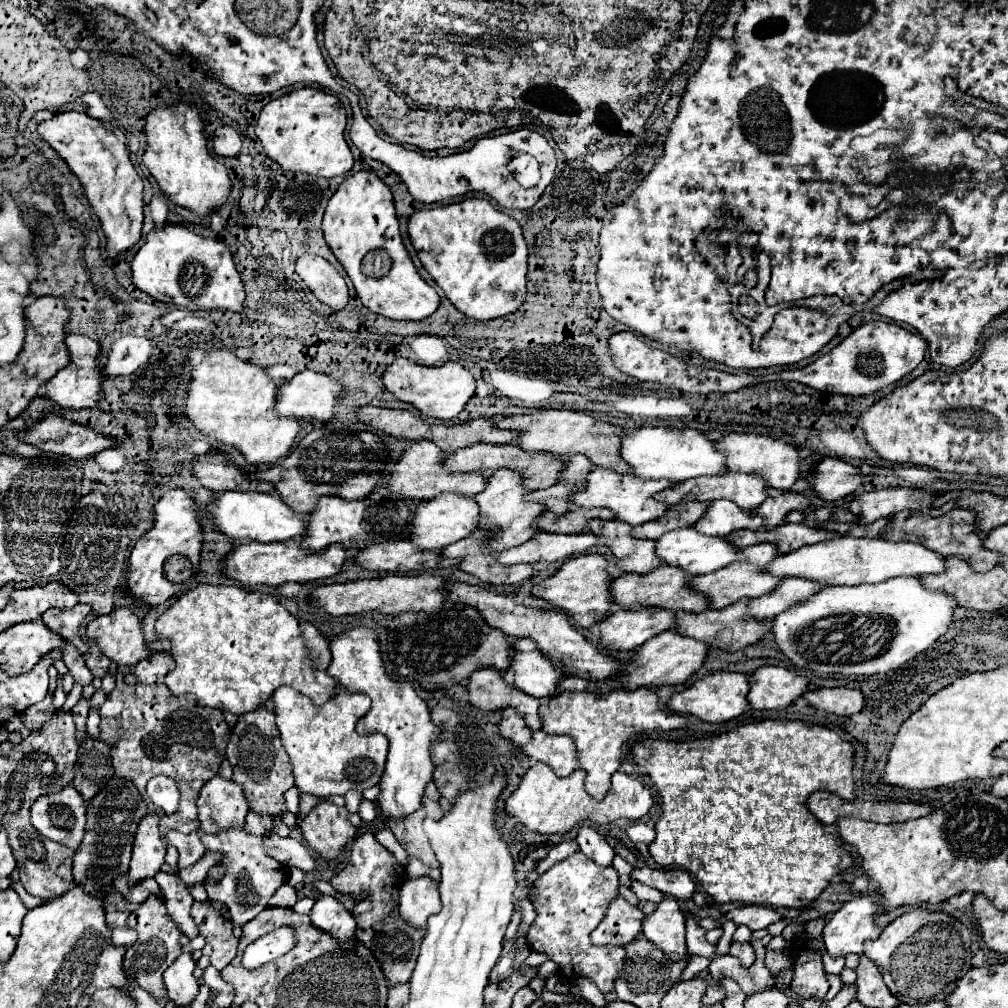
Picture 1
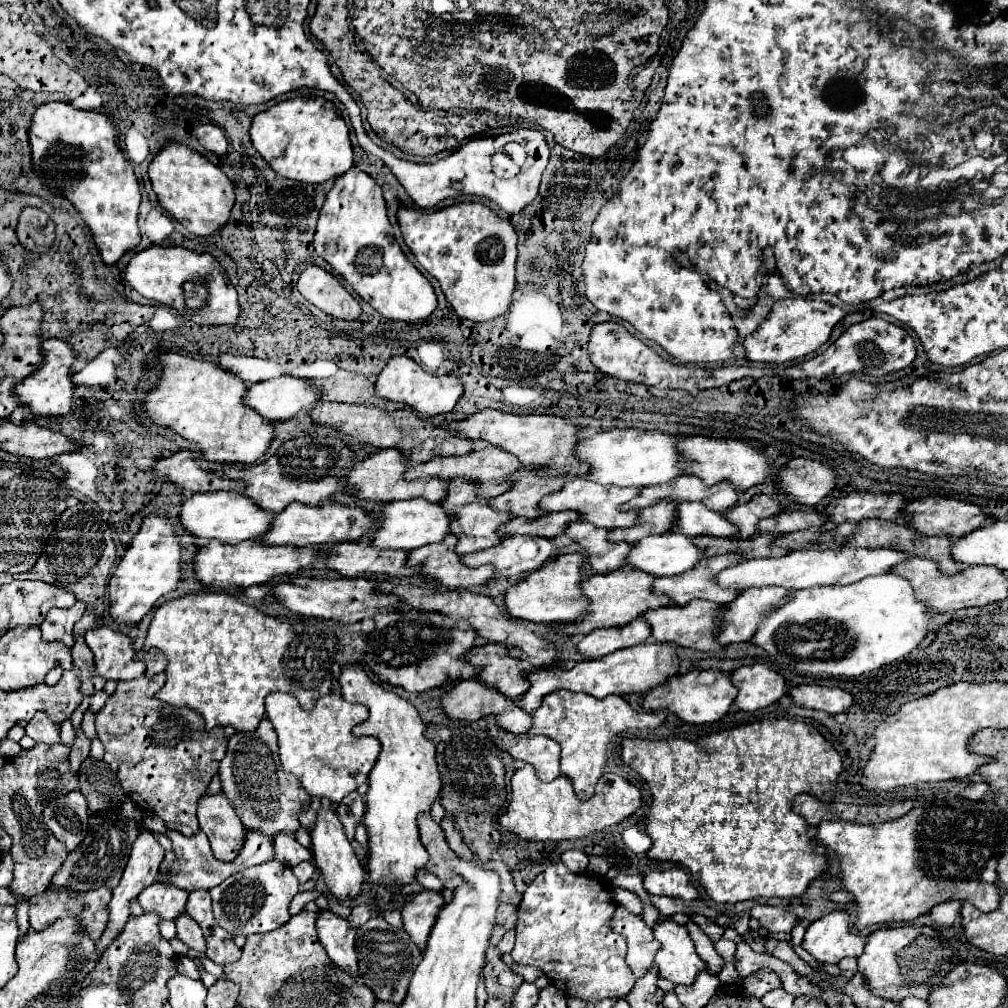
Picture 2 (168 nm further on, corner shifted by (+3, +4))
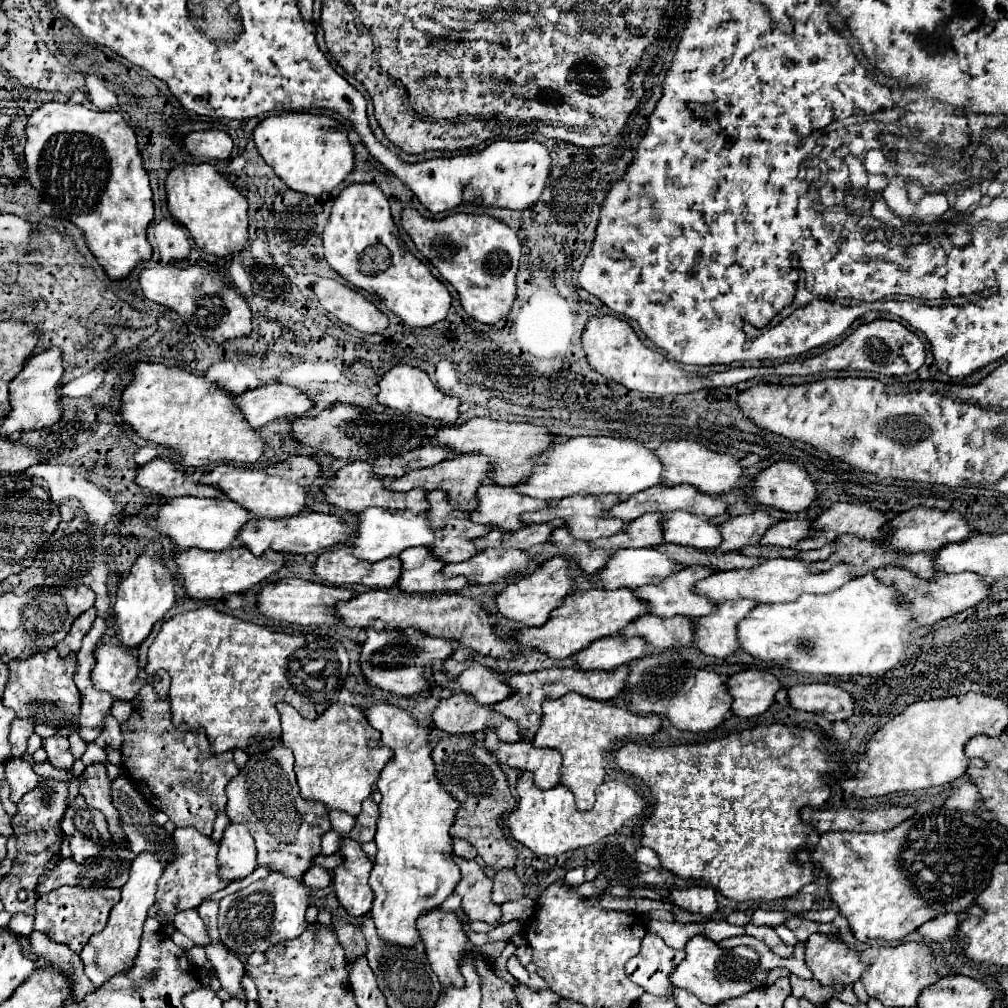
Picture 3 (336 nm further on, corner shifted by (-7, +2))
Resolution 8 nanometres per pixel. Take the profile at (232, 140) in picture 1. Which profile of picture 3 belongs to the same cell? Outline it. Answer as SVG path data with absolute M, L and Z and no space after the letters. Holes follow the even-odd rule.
M222 130L190 132L186 136L186 150L200 160L226 160L232 154L232 138Z

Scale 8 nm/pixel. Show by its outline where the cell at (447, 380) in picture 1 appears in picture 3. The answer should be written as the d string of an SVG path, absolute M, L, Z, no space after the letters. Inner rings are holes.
M398 364L382 376L378 386L380 386L378 402L388 406L388 408L402 410L402 412L416 412L416 414L422 414L426 418L440 420L446 424L454 424L458 418L456 398L444 394L438 386L434 386L434 382L428 378L428 374L420 368L414 368L410 364Z

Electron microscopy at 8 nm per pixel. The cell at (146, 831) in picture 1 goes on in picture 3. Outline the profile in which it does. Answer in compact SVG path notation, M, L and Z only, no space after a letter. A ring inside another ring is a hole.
M138 854L130 868L130 878L122 888L120 902L112 908L106 928L92 936L90 942L80 952L80 960L84 962L84 972L92 980L96 988L100 988L110 976L126 970L132 966L132 958L136 958L136 950L140 948L140 936L142 936L142 924L146 920L148 908L154 904L154 894L160 876L164 874L164 866L156 858L156 854Z

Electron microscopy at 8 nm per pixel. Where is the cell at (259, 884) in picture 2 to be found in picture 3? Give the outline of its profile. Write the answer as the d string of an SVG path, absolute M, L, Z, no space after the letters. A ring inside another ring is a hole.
M270 874L248 888L242 888L230 896L220 900L218 912L218 928L222 936L222 944L228 950L252 954L254 950L266 952L272 944L280 940L290 940L300 936L306 930L304 912L308 908L308 886L304 886L296 878L288 878L284 874Z

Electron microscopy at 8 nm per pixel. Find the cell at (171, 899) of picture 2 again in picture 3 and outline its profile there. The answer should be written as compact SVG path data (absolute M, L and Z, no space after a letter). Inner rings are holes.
M184 910L184 912L176 914L174 920L172 920L172 924L176 926L176 930L180 930L182 934L186 934L198 946L204 946L204 944L210 942L206 926L204 926L204 922L202 922L202 918L198 916L196 910Z

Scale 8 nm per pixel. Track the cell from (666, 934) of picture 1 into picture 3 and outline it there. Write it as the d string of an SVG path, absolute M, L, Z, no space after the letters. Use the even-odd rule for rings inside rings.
M694 936L686 944L686 958L672 970L670 984L696 994L702 1002L716 1006L722 1000L740 996L748 990L762 988L766 982L766 970L758 964L758 954L748 946L736 946L732 950L722 950L718 944L706 936Z

